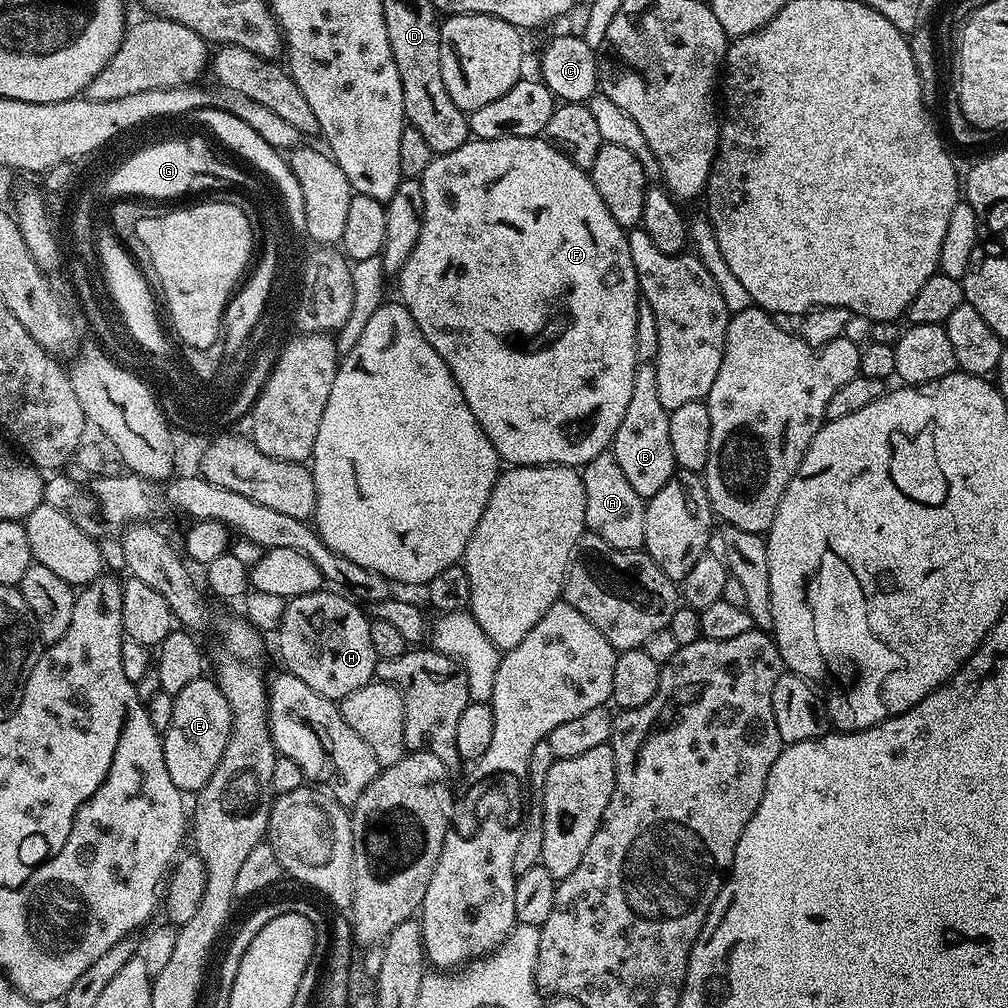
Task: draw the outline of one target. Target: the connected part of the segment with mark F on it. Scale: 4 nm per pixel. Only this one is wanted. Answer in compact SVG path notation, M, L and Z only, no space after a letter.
M540 136L530 138L494 138L493 140L469 139L463 144L459 152L433 155L430 166L426 166L423 176L419 177L422 186L422 198L424 199L424 217L422 218L422 234L418 234L418 242L410 254L410 258L400 267L398 279L400 279L400 296L405 308L410 310L414 322L422 330L426 342L438 350L438 354L446 362L446 366L452 371L454 382L458 382L458 390L466 398L466 406L470 406L470 414L478 418L486 438L494 446L494 450L500 455L501 461L508 466L527 466L529 464L558 464L561 466L583 466L598 458L604 452L609 451L612 439L616 436L618 426L622 426L622 418L626 418L626 410L630 406L630 394L634 390L634 378L636 377L636 310L642 297L636 283L636 271L634 262L630 259L630 246L628 245L628 232L614 222L610 210L606 210L606 202L602 202L598 190L594 190L594 182L591 175L585 169L580 168L566 153L561 152L555 144Z

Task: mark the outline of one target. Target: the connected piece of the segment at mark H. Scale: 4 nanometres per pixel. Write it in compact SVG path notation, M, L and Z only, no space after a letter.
M335 590L302 594L287 601L278 629L283 667L302 678L310 690L333 702L345 700L354 690L373 683L378 657L374 642L370 642L370 620L364 612L356 601Z

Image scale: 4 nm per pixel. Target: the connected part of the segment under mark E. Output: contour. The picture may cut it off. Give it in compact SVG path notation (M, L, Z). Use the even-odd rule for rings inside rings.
M201 678L184 687L174 698L174 714L170 718L170 726L162 733L166 770L170 770L174 786L178 786L185 794L196 794L206 787L208 779L222 762L231 733L230 702L226 702L226 696L216 685L215 679Z

